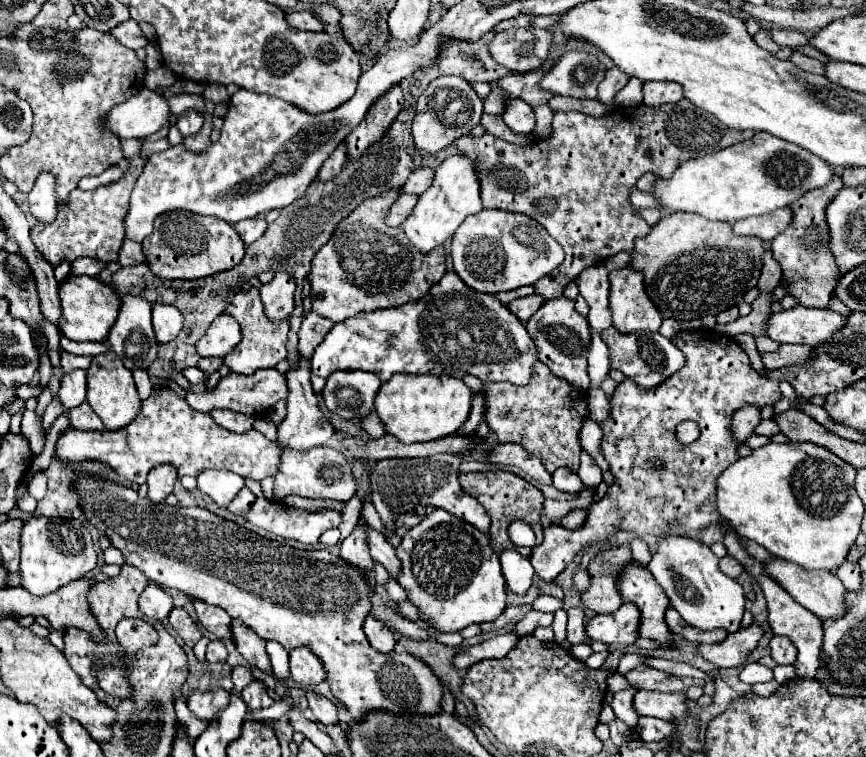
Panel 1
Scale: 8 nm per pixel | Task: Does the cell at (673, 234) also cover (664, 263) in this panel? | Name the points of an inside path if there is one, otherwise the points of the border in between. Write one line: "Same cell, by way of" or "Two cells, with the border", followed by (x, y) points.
Same cell, by way of (670, 249)

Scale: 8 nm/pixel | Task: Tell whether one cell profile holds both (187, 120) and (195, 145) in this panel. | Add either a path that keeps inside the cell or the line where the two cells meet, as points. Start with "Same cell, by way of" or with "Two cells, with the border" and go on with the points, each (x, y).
Two cells, with the border (184, 137), (188, 137), (188, 135), (195, 135), (198, 131), (200, 131), (205, 121), (203, 112)

